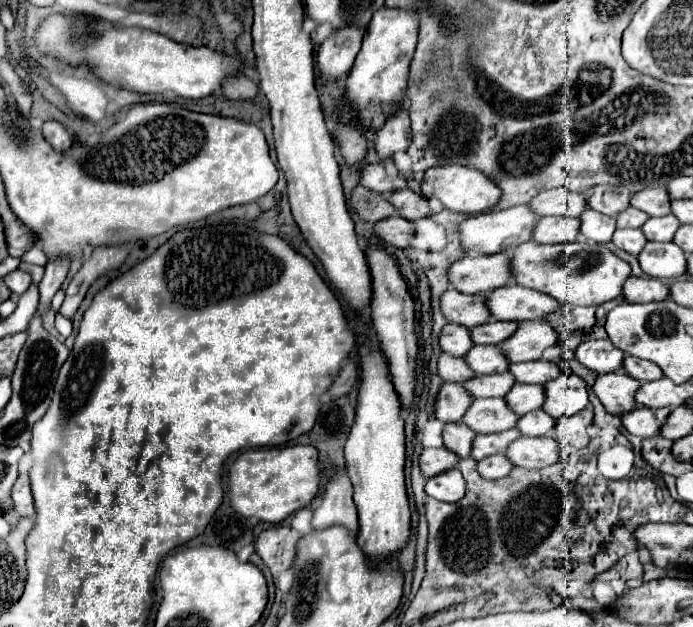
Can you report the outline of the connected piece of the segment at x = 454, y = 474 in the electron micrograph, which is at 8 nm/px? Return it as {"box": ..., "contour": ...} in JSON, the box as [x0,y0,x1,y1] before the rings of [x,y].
{"box":[426,468,466,502],"contour":[[[454,468],[454,470],[442,472],[440,476],[430,478],[426,484],[426,494],[440,502],[456,502],[464,498],[464,486],[466,486],[464,478]]]}

